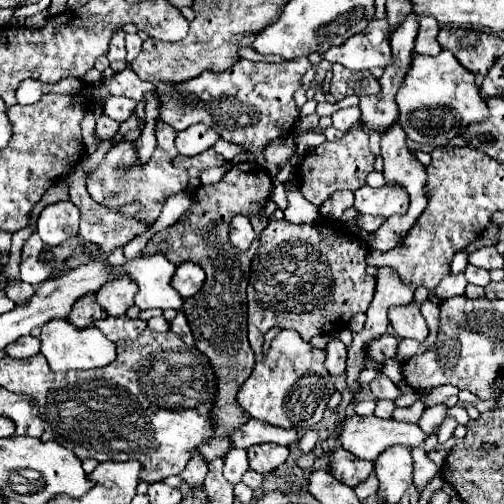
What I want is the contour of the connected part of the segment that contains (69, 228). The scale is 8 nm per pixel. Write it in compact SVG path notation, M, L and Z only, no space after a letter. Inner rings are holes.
M56 202L46 206L38 216L38 234L48 246L58 246L78 234L80 212L72 202Z

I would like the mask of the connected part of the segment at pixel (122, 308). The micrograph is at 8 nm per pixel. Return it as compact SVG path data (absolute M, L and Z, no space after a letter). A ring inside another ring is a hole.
M116 278L106 282L98 292L98 304L108 312L108 316L124 316L130 306L134 306L134 296L138 294L138 286L130 278Z

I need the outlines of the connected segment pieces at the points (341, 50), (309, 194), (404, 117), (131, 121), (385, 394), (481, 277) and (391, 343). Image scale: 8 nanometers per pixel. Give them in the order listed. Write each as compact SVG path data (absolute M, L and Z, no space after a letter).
M372 20L366 32L360 32L344 44L330 48L324 54L324 60L338 62L350 70L386 68L392 62L388 20Z
M352 128L340 142L324 142L308 152L300 164L296 166L296 178L300 192L306 200L316 204L318 208L322 202L336 190L358 190L366 184L366 176L374 170L374 154L368 146L368 134L362 128Z
M442 50L438 56L414 56L398 94L398 124L410 140L430 146L446 146L458 136L466 124L478 124L490 116L486 100L474 82L474 74L466 72L452 52Z
M133 113L132 116L128 118L128 120L126 120L126 122L122 122L122 124L120 124L120 130L118 130L118 134L116 134L116 136L114 136L114 138L112 138L110 142L116 142L116 140L122 140L122 136L126 136L126 132L128 132L128 130L138 128L139 125L140 121L138 120L136 114Z
M380 376L380 378L372 380L372 382L370 382L370 390L372 390L372 394L376 396L376 400L380 400L380 398L396 400L396 398L402 396L400 388L398 388L390 378L386 378L386 376Z
M468 264L468 268L464 270L464 276L466 276L466 280L468 280L470 284L482 286L482 288L486 288L486 286L490 284L490 274L488 274L486 270L482 270L482 268L472 266L472 264Z
M392 334L380 336L380 338L376 338L376 340L370 342L370 346L368 346L368 356L370 356L378 366L382 366L386 360L398 356L398 344L400 344L400 340L398 340L396 336L392 336Z

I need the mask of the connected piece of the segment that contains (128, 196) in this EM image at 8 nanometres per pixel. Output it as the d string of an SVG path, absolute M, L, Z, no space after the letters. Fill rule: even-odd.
M162 120L156 124L156 152L154 156L146 162L146 164L138 164L138 148L134 140L122 140L116 142L104 156L104 160L100 162L100 166L90 174L86 186L90 196L104 204L106 208L110 208L112 212L122 212L124 206L132 204L132 202L140 202L140 212L136 212L132 218L136 220L144 220L146 226L150 226L162 212L162 204L168 196L184 192L188 188L188 172L184 168L176 168L172 164L172 160L178 156L178 150L174 146L174 138L176 138L176 130L170 128L168 124L164 124Z

